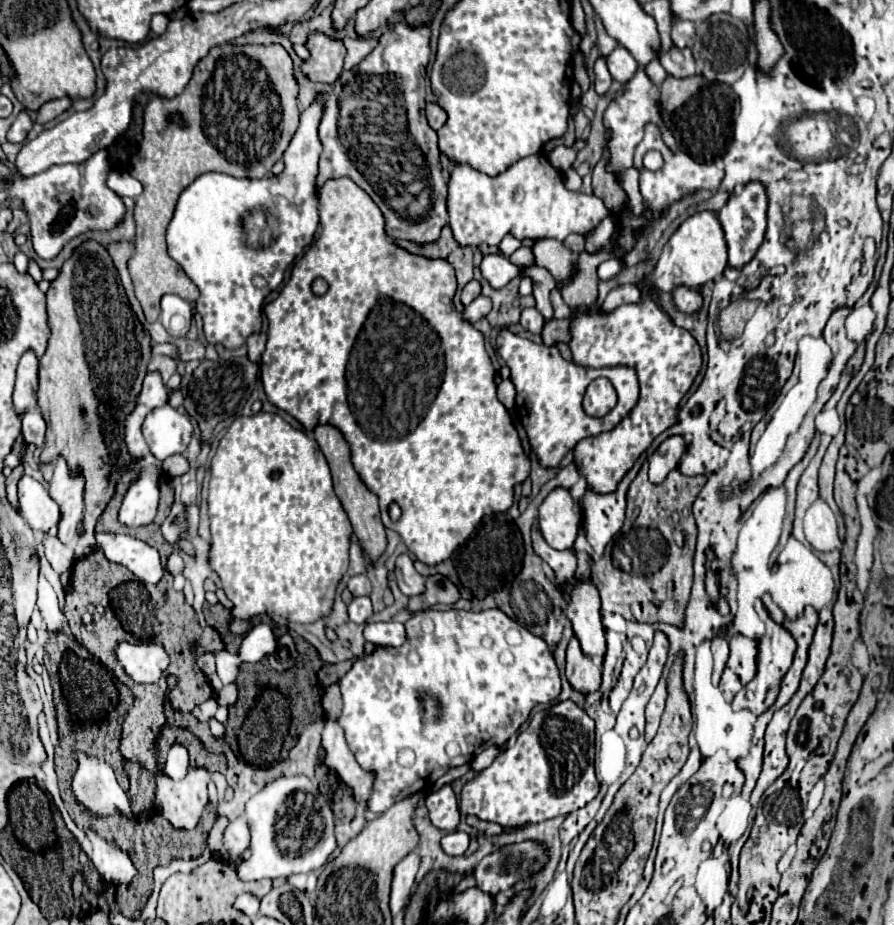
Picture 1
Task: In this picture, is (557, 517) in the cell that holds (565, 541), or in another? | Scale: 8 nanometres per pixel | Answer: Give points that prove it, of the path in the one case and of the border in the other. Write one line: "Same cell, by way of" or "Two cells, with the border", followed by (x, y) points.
Same cell, by way of (568, 538)

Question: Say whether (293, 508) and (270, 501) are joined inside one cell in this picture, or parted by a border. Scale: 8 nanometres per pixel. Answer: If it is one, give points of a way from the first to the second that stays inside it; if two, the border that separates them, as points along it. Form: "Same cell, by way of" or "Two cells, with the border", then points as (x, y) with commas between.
Same cell, by way of (288, 519), (266, 505)

